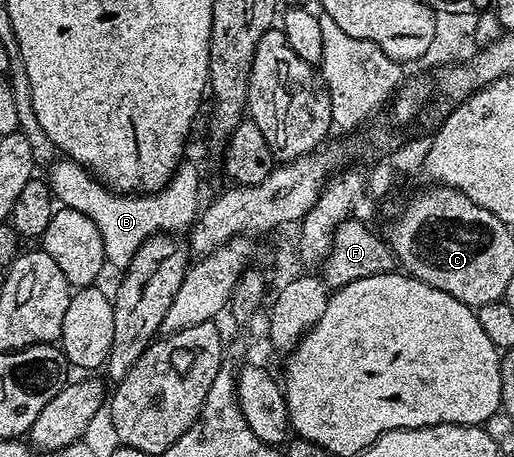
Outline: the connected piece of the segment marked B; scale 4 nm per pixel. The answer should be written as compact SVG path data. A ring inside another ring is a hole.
M67 161L51 169L49 184L55 200L65 208L87 215L96 224L104 241L104 255L108 266L126 270L128 263L150 237L157 233L175 231L178 225L190 226L200 212L199 173L188 163L180 164L169 184L158 193L124 195L108 189L102 181L91 176L75 161Z

